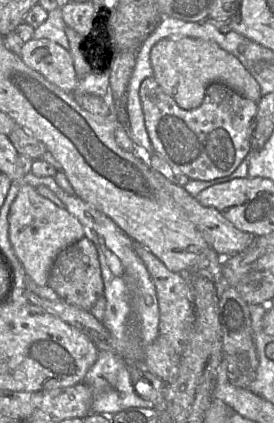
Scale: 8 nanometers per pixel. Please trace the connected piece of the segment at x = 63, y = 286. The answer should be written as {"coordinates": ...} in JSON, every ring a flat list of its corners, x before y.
{"coordinates":[[83,237,63,249,53,262,47,285,63,301,89,311,96,301,103,296,104,290,98,253,93,242]]}

